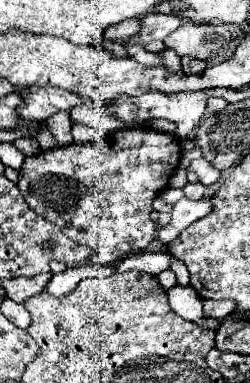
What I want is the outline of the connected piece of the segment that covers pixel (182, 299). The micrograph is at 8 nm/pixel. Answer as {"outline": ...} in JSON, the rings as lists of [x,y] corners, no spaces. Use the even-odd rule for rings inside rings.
{"outline":[[[174,286],[168,290],[168,300],[170,300],[170,306],[172,310],[198,324],[198,326],[204,326],[204,328],[210,328],[210,330],[218,330],[220,322],[214,320],[214,318],[208,318],[204,316],[204,310],[202,310],[202,298],[198,296],[198,292],[194,292],[192,286]]]}

